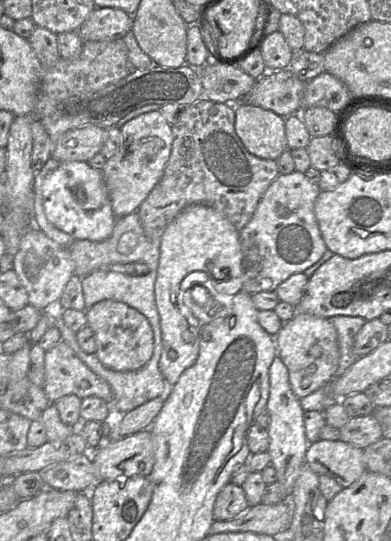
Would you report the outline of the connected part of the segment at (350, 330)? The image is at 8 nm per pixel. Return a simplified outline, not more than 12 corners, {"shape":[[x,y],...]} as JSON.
{"shape":[[359,316],[328,318],[338,333],[340,359],[336,377],[358,358],[356,335],[367,320]]}

